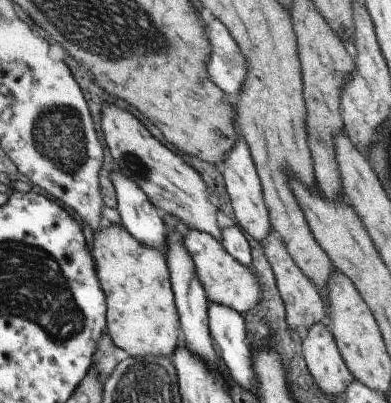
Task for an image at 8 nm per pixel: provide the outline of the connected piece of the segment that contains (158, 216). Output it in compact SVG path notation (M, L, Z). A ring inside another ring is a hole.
M116 168L109 178L116 190L121 225L142 245L160 249L166 254L168 232L161 212L150 203L146 193L136 185L136 181L126 177L126 173Z

